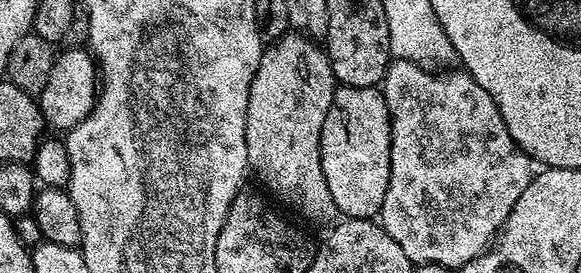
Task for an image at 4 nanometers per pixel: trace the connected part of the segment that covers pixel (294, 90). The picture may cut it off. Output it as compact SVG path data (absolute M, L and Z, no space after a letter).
M291 30L263 47L260 66L256 66L248 94L246 163L249 171L258 175L259 182L271 197L279 196L306 220L330 220L339 215L336 202L332 202L328 182L324 182L324 166L320 158L320 130L324 130L324 118L328 118L328 106L332 106L335 87L334 71L323 45Z

